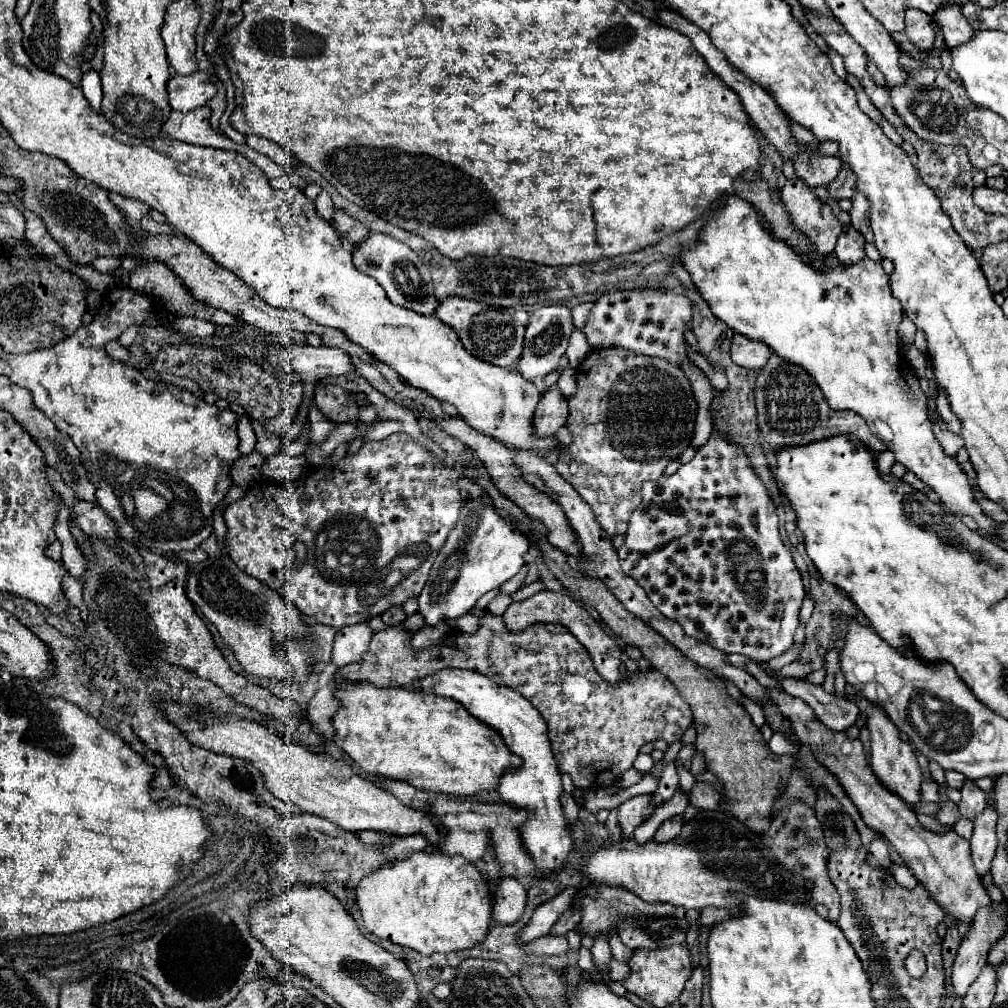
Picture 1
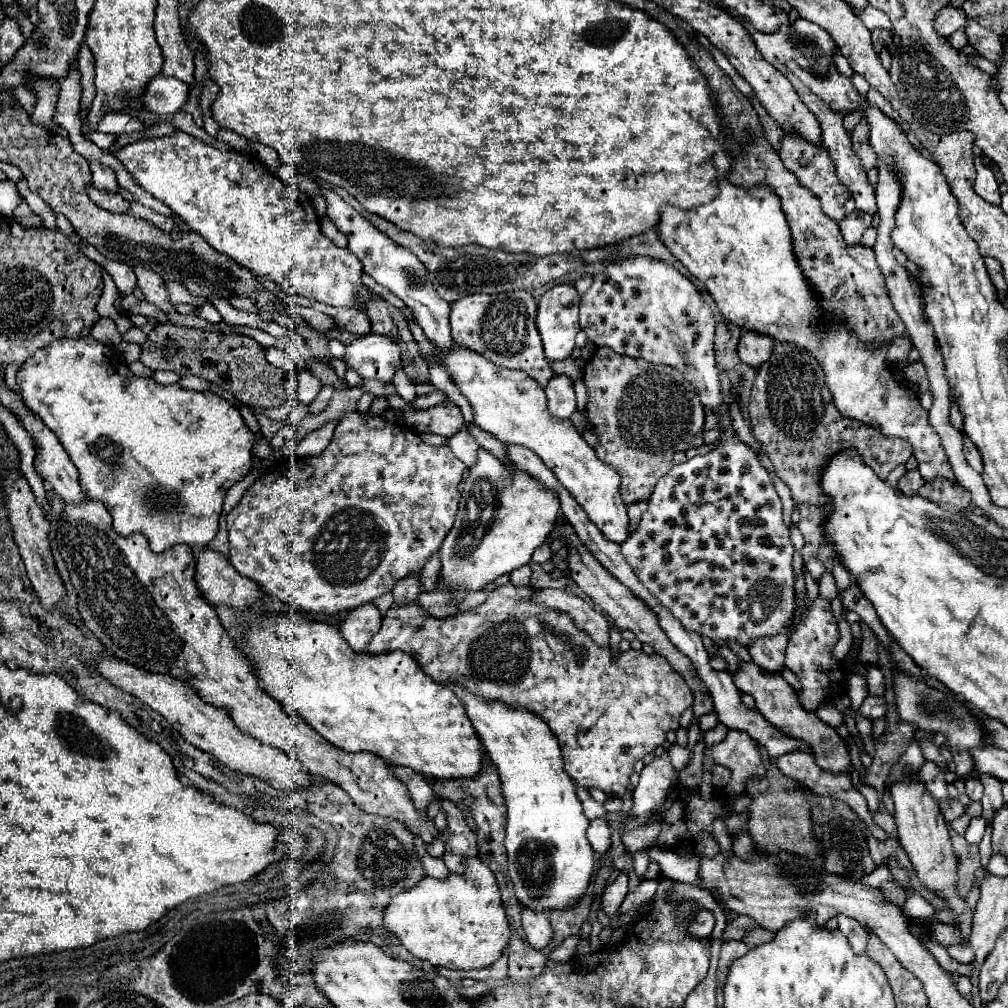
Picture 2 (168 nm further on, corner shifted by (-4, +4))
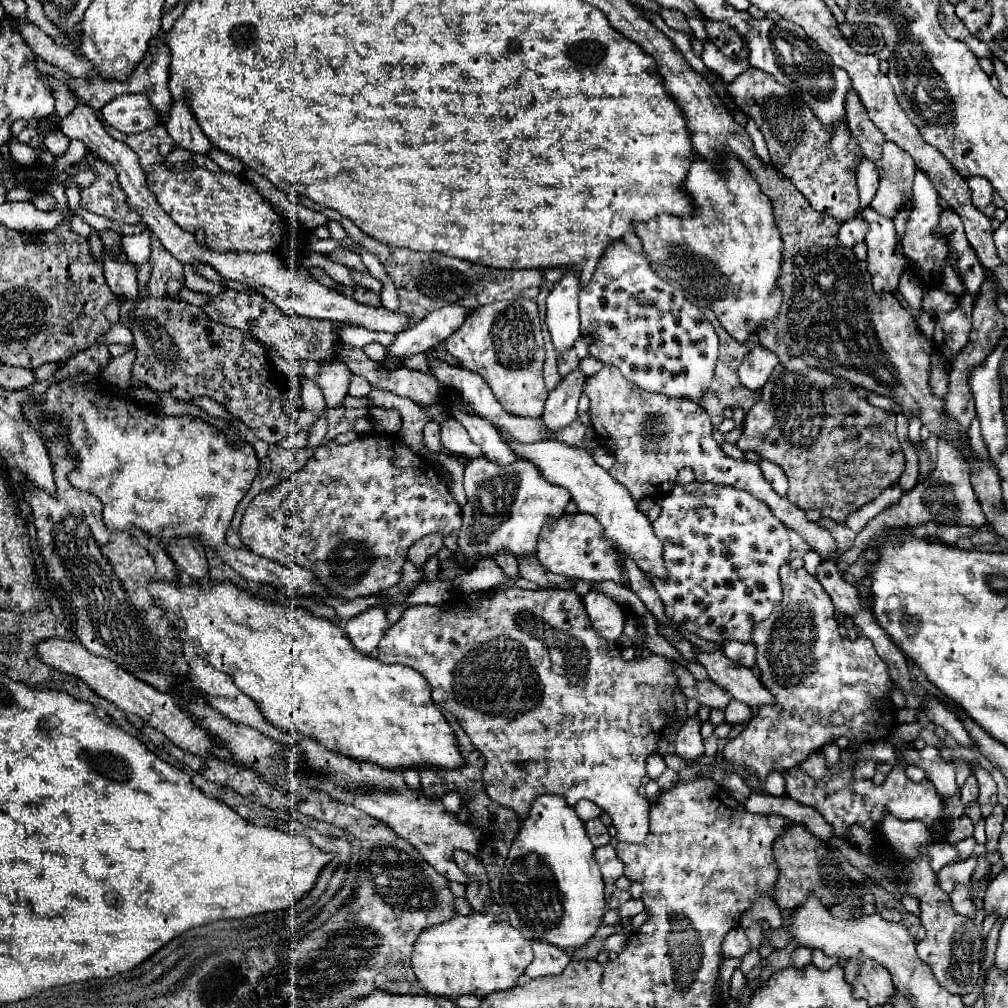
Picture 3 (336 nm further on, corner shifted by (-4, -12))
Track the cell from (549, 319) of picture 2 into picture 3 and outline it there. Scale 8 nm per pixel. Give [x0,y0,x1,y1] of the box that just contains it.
[546,270,580,354]

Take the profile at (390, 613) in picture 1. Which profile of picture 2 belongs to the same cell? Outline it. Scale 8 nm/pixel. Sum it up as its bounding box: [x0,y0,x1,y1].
[392,576,420,602]

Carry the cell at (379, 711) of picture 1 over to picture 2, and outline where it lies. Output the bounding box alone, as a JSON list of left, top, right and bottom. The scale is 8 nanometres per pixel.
[246,614,486,780]

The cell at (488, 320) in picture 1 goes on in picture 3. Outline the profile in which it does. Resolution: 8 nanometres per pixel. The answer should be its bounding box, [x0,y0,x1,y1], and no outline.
[446,298,548,416]

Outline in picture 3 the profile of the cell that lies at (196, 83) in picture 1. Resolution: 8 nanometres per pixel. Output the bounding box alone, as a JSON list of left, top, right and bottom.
[100,94,156,134]

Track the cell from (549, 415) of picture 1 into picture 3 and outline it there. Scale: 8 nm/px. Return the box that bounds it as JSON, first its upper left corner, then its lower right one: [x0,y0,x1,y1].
[542,368,586,428]

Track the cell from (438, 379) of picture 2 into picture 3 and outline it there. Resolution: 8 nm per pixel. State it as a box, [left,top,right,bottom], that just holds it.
[458,458,570,562]

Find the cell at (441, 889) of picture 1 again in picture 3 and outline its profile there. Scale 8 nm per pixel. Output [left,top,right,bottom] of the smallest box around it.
[412,902,532,998]

